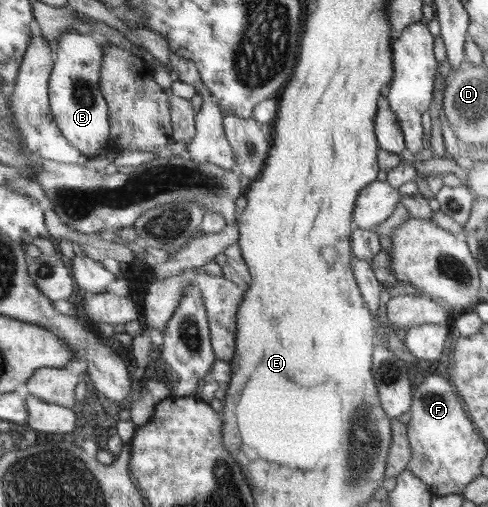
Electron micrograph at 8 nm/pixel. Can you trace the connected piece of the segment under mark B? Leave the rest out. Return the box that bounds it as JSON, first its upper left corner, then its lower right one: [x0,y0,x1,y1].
[50,31,113,157]

